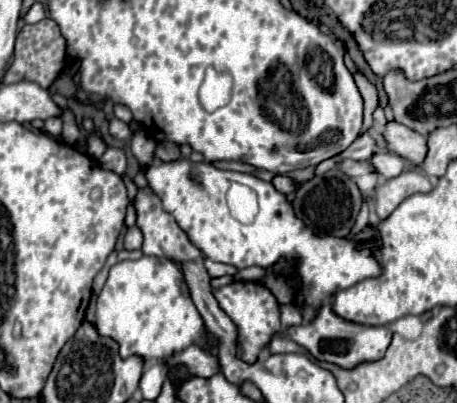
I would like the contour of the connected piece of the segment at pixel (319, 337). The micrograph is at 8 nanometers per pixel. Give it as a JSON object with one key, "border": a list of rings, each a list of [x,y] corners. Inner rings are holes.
{"border":[[[321,300],[322,306],[319,316],[311,324],[291,326],[287,330],[287,336],[291,336],[297,344],[301,344],[305,350],[309,350],[317,360],[331,362],[331,364],[335,364],[339,368],[347,368],[347,370],[351,370],[363,362],[381,360],[385,356],[385,352],[391,344],[391,338],[393,338],[393,330],[389,330],[385,326],[365,326],[365,324],[349,322],[333,312],[331,300]]]}

